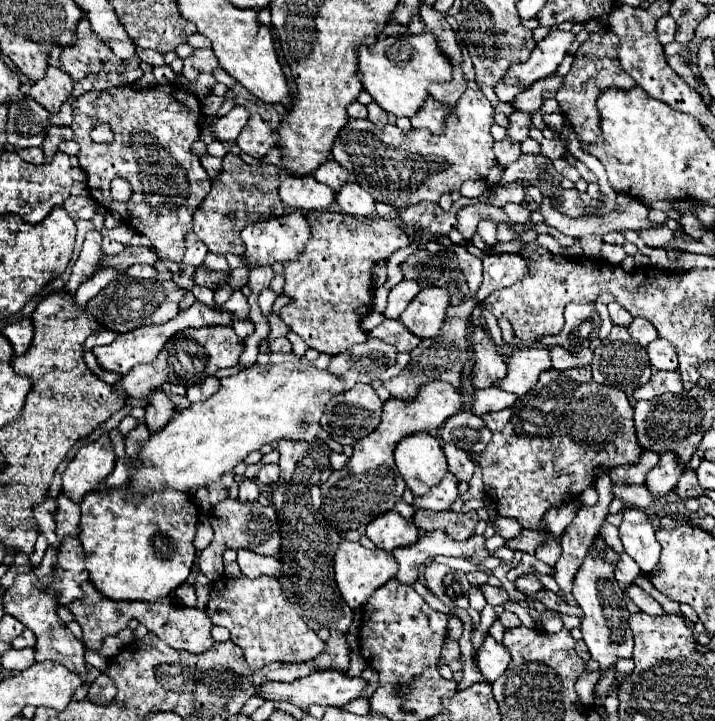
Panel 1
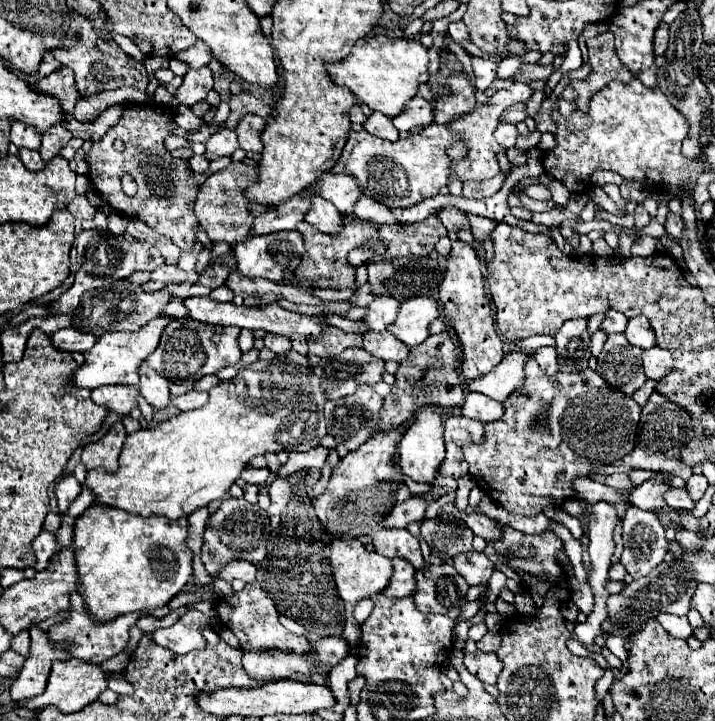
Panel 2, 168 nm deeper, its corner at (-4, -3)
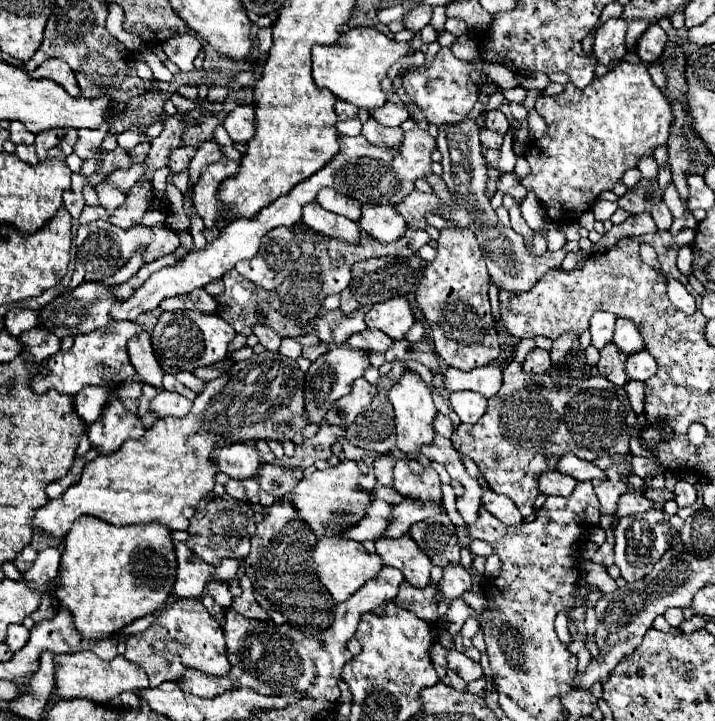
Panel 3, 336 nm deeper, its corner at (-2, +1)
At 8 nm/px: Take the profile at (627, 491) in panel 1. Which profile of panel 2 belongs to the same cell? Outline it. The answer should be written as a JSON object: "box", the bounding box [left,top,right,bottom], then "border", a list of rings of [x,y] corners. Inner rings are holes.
{"box":[572,477,630,517],"border":[[[578,477],[572,481],[572,491],[574,491],[574,499],[584,501],[584,503],[596,503],[600,499],[608,499],[610,503],[616,503],[616,511],[622,517],[626,513],[626,509],[630,507],[630,503],[622,501],[622,493],[612,489],[612,487],[604,487],[602,483],[590,481],[588,477]]]}

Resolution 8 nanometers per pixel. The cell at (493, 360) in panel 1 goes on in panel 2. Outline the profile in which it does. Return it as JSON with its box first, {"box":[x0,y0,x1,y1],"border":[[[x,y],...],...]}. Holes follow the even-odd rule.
{"box":[438,241,504,379],"border":[[[452,241],[452,251],[448,255],[444,279],[438,287],[438,301],[442,305],[442,315],[448,319],[448,325],[458,335],[462,347],[460,373],[468,379],[476,379],[492,371],[502,361],[504,351],[502,351],[502,341],[494,331],[492,307],[484,285],[484,267],[480,265],[472,245],[462,241]]]}

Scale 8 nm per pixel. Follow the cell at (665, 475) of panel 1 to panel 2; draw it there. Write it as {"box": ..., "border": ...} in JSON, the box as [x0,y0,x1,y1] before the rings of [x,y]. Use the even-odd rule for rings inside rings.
{"box":[630,479,670,511],"border":[[[648,479],[640,487],[634,487],[630,491],[630,503],[644,511],[660,509],[660,507],[664,507],[664,491],[668,491],[668,489],[670,487],[660,483],[658,479]]]}

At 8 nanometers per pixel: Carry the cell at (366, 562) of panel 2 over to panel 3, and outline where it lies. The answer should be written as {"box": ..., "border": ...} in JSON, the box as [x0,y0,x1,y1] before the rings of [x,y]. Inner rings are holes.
{"box":[312,537,384,603],"border":[[[320,537],[312,553],[312,559],[316,563],[316,573],[320,581],[326,585],[326,589],[336,599],[336,603],[342,603],[350,595],[354,595],[354,591],[358,591],[358,587],[362,587],[366,579],[374,579],[374,575],[378,575],[378,571],[384,565],[378,553],[368,553],[362,547],[362,543],[344,537]]]}

